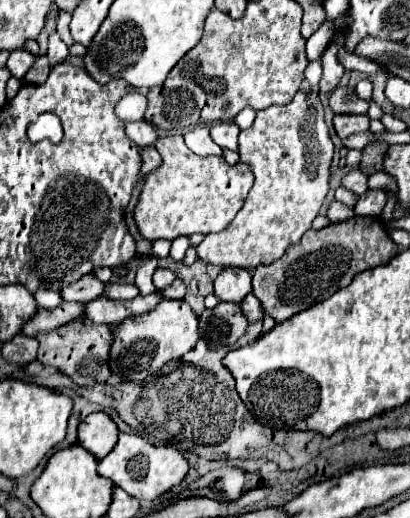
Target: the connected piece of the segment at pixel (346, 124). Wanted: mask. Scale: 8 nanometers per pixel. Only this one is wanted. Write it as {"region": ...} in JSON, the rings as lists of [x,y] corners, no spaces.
{"region":[[[335,114],[333,118],[333,126],[339,138],[347,138],[351,134],[357,132],[365,132],[369,130],[369,116],[365,114]]]}

